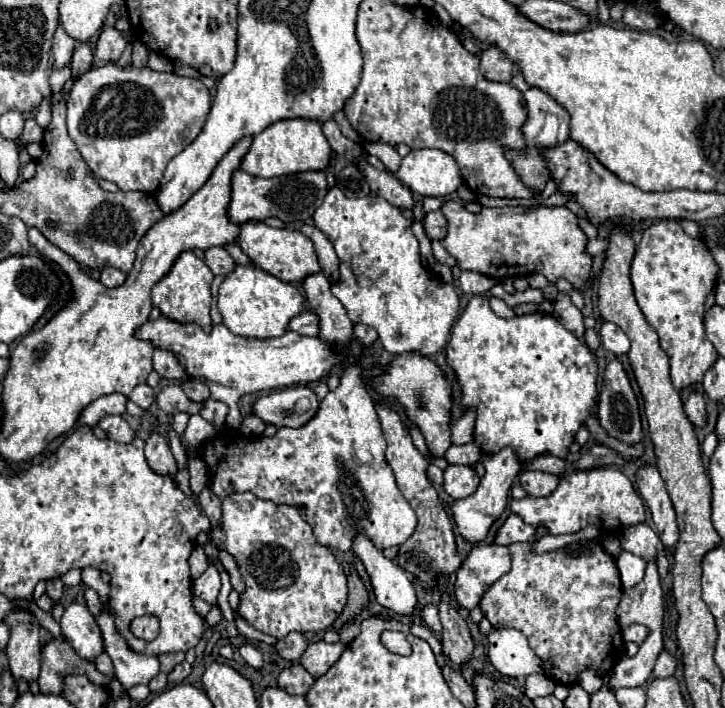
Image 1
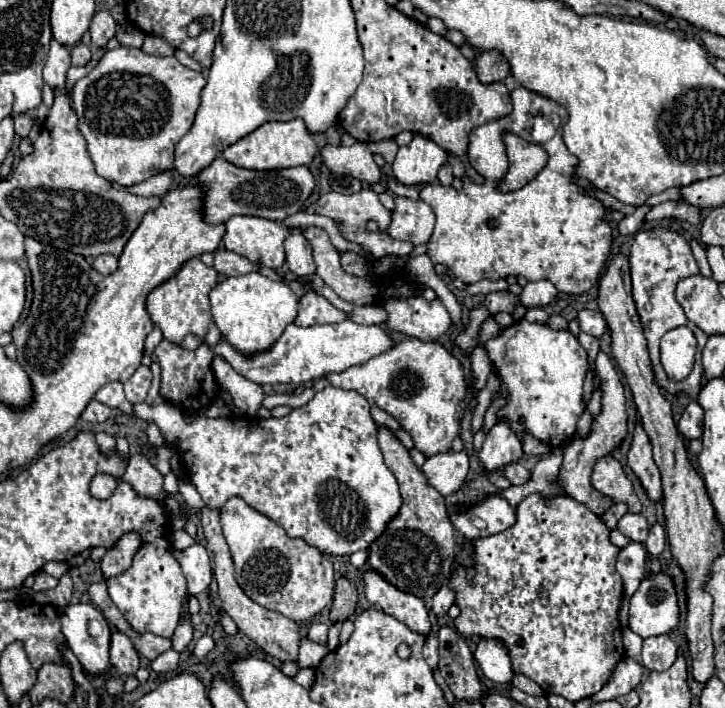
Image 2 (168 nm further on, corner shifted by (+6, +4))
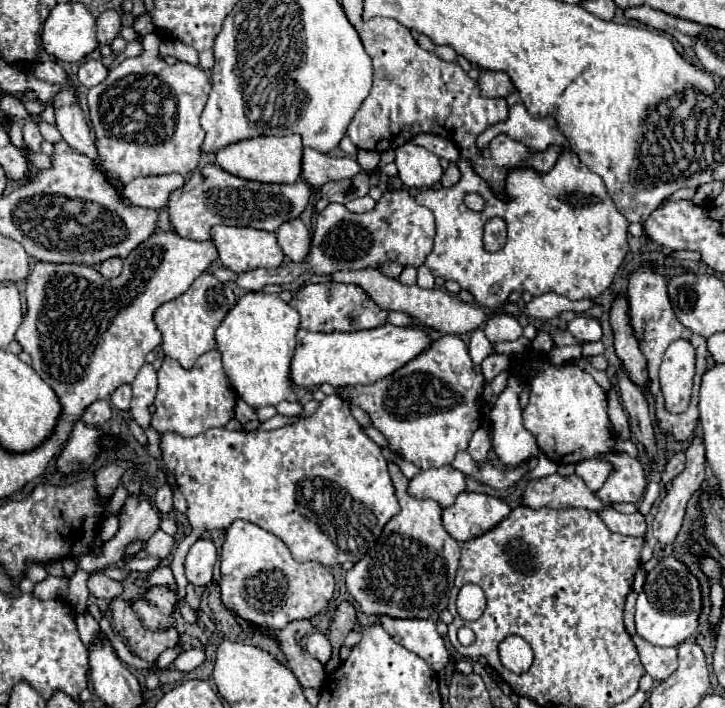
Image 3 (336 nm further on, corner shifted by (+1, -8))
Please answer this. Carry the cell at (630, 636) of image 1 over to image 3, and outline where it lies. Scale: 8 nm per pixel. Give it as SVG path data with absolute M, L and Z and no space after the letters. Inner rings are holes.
M666 556L654 566L654 570L646 574L644 588L636 600L636 630L646 642L654 646L678 646L698 630L700 612L702 612L702 592L698 578L676 556Z

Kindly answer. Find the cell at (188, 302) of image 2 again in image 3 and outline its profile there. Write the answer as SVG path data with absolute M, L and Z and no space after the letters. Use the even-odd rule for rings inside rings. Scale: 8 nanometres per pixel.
M210 272L200 274L182 296L162 304L154 312L154 322L156 322L158 330L162 332L162 350L164 350L164 354L178 360L182 368L190 370L194 366L194 362L204 352L210 352L210 350L216 348L214 330L226 318L226 314L234 308L234 304L236 304L236 296L234 296L230 286L220 282Z

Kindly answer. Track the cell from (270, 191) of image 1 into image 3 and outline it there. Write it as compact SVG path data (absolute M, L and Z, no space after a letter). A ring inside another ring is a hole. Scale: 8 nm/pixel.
M216 164L198 168L192 178L170 194L168 216L172 230L190 240L210 240L210 228L216 224L226 226L250 226L258 230L276 232L286 220L294 220L302 214L310 198L310 186L300 178L294 184L260 184L228 174Z

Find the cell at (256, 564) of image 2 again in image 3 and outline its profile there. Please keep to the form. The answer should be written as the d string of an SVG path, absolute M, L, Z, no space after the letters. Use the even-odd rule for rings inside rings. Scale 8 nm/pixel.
M244 520L232 522L230 528L226 530L226 540L222 544L220 554L220 600L230 614L234 612L236 616L240 616L242 620L250 622L260 630L282 630L286 624L294 620L314 618L328 606L332 594L334 594L332 572L318 562L310 564L296 562L286 544L278 536Z

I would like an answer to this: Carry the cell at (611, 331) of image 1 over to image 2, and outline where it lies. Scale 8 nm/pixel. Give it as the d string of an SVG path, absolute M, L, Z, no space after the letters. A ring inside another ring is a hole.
M581 310L577 320L579 320L579 326L581 326L581 332L587 332L587 334L591 334L595 338L601 338L605 332L609 332L609 326L607 326L601 312Z

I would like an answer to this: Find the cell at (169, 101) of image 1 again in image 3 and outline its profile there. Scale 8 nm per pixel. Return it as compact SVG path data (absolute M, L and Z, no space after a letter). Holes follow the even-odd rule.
M146 34L142 42L144 52L140 56L122 60L114 70L110 70L108 78L90 88L86 96L88 120L96 136L102 164L106 164L106 172L110 172L110 176L118 176L124 184L138 176L162 176L172 172L188 174L198 166L202 158L204 130L200 126L200 114L210 94L208 74L200 66L192 66L186 62L176 62L172 66L166 64L158 52L158 34Z

